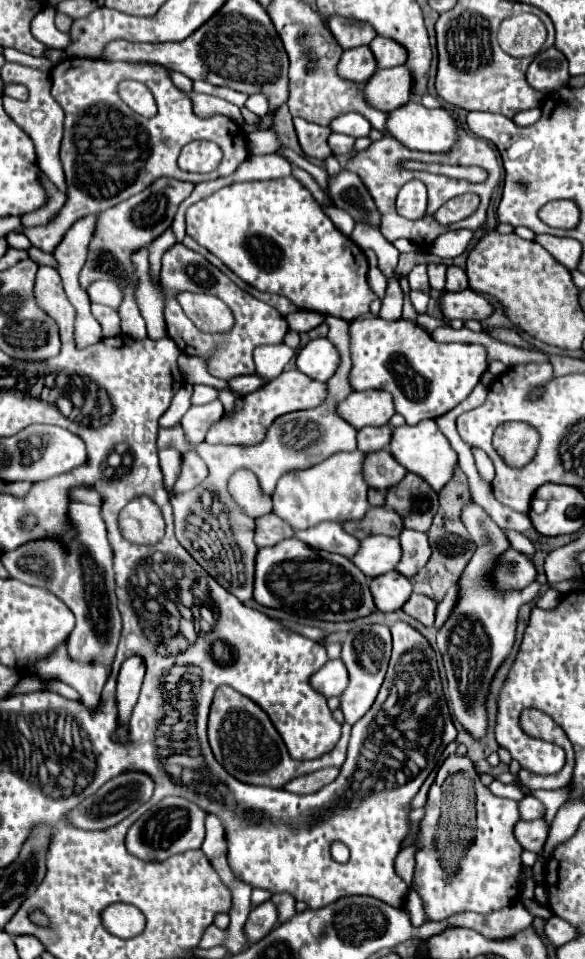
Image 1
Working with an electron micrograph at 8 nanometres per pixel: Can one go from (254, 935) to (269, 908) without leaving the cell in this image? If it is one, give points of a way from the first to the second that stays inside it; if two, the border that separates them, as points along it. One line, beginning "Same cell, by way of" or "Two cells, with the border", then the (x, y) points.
Same cell, by way of (267, 924)

